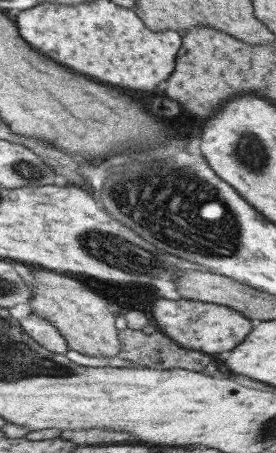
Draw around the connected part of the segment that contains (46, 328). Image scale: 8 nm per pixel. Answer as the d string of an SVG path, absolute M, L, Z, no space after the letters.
M31 313L19 322L21 328L43 348L60 355L65 355L70 349L57 327L41 319L38 314Z

